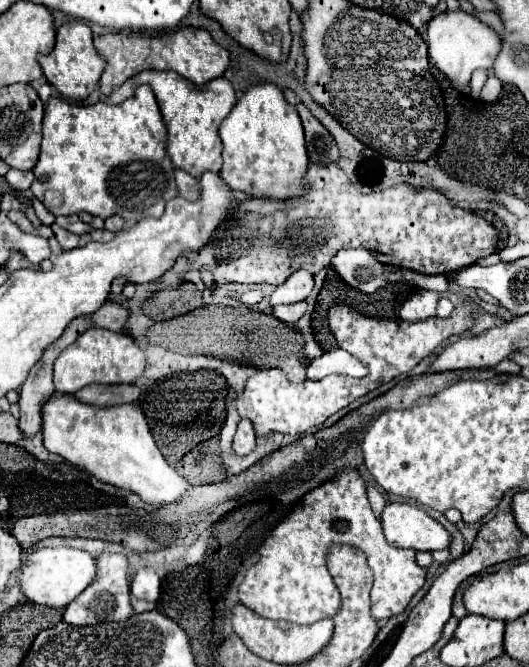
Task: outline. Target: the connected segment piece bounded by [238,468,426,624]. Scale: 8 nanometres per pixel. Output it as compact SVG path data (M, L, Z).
M342 468L330 480L310 490L298 502L296 522L280 522L258 548L260 560L246 572L238 592L240 602L262 618L282 618L296 624L312 624L334 616L341 606L340 592L332 584L326 554L330 542L360 548L374 572L372 618L388 620L406 610L412 596L424 586L426 570L416 564L414 550L392 548L382 534L380 520L374 516L366 498L366 482L356 468Z

